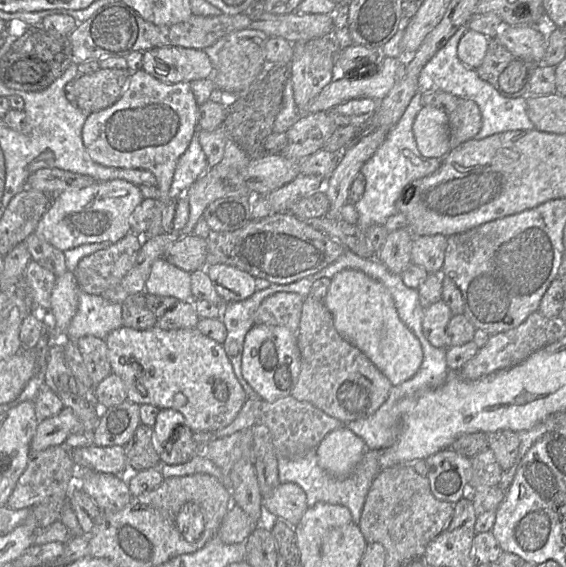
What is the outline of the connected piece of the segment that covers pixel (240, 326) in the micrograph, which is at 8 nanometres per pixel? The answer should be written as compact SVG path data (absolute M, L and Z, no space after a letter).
M309 277L285 285L271 284L268 288L255 291L252 296L243 301L224 303L220 319L227 329L227 337L222 345L247 398L261 399L243 378L241 371L243 344L247 332L254 325L253 315L255 311L264 299L274 293L291 292L306 298L310 295L310 290L315 281Z

